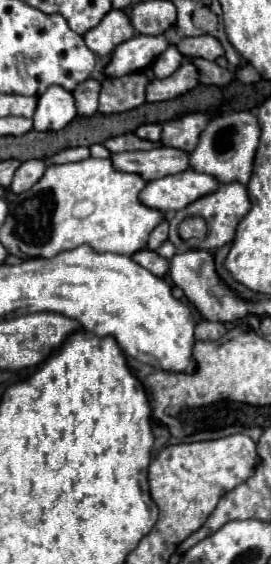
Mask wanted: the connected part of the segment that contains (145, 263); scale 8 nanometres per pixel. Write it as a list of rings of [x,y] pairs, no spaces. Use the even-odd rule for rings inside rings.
[[[141,250],[141,252],[135,252],[131,256],[139,266],[143,266],[145,270],[149,270],[151,274],[159,276],[159,278],[165,278],[165,274],[169,272],[169,262],[161,256],[157,256],[155,252],[151,250]]]

